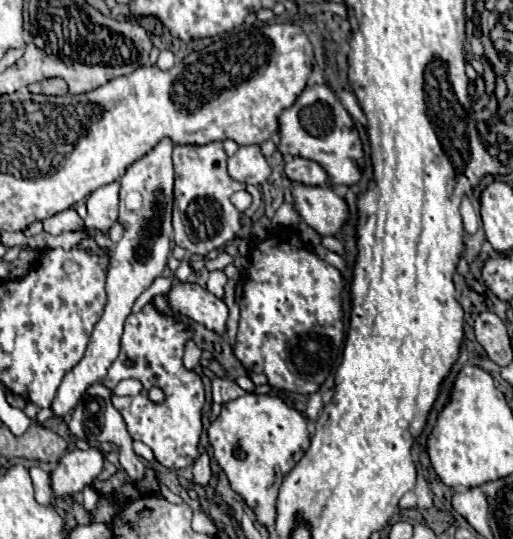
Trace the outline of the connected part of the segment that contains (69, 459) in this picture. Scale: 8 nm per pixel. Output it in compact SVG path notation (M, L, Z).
M100 448L66 452L58 462L58 468L50 472L54 494L66 500L84 490L84 486L92 484L92 480L102 472L104 460L106 454Z

